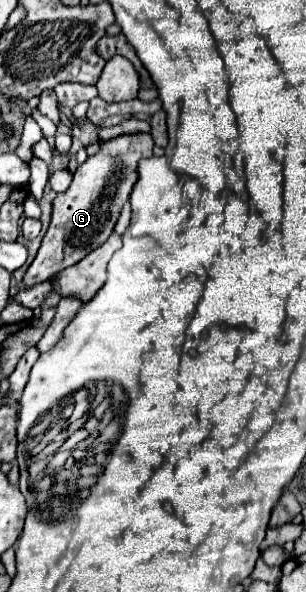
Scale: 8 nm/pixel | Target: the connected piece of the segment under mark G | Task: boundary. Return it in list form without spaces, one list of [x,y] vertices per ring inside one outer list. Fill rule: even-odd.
[[[149,134],[117,136],[113,140],[101,142],[99,152],[89,156],[73,174],[73,182],[67,192],[53,200],[53,214],[47,234],[43,236],[41,248],[31,262],[23,284],[27,288],[51,280],[55,274],[71,264],[83,260],[89,252],[99,248],[113,232],[123,204],[129,200],[133,186],[139,180],[137,162],[141,158],[153,156],[153,138]]]

